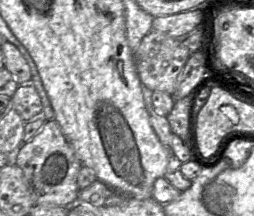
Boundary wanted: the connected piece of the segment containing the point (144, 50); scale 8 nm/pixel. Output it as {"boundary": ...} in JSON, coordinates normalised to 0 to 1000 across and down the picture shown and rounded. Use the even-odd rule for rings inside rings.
{"boundary":[[[594,139],[524,231],[543,356],[571,403],[681,440],[705,343],[756,245],[697,176]]]}

